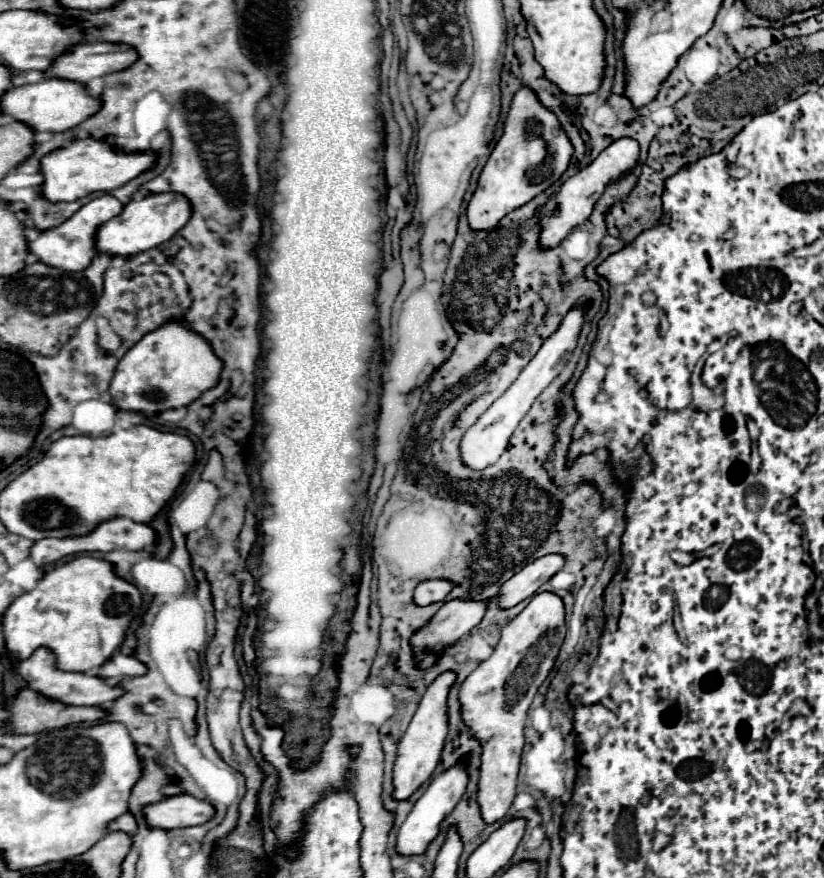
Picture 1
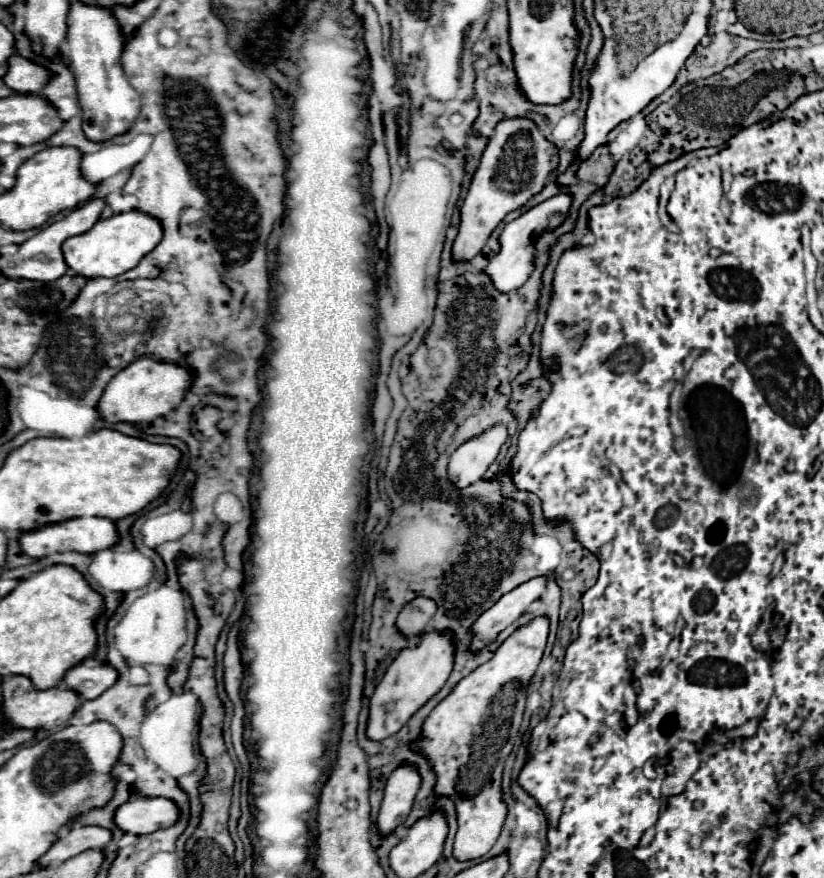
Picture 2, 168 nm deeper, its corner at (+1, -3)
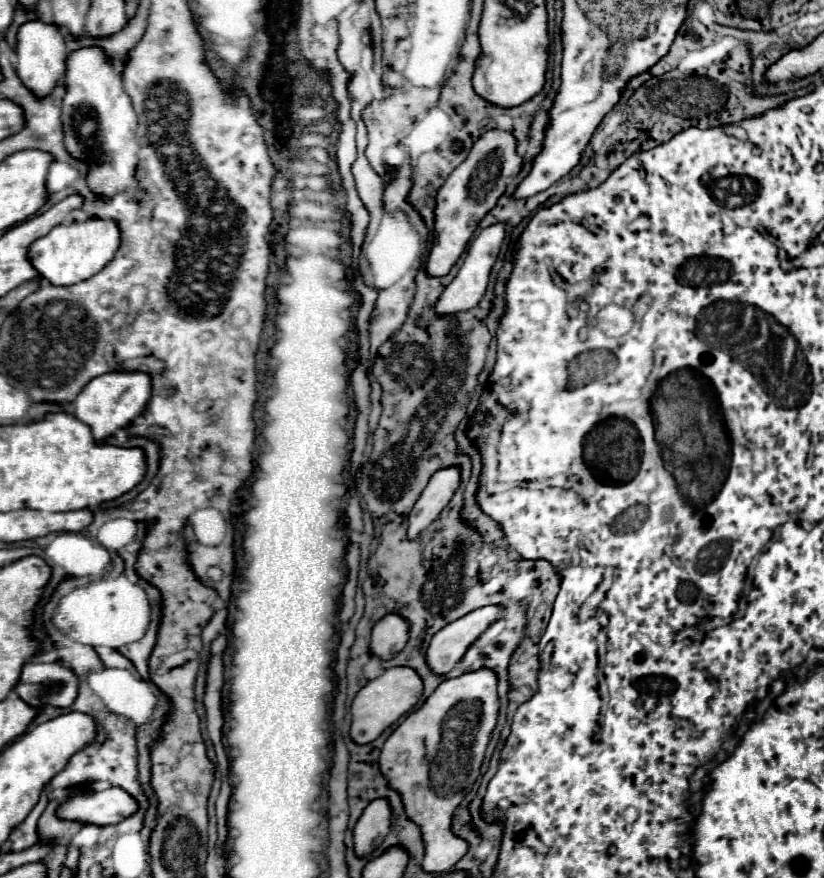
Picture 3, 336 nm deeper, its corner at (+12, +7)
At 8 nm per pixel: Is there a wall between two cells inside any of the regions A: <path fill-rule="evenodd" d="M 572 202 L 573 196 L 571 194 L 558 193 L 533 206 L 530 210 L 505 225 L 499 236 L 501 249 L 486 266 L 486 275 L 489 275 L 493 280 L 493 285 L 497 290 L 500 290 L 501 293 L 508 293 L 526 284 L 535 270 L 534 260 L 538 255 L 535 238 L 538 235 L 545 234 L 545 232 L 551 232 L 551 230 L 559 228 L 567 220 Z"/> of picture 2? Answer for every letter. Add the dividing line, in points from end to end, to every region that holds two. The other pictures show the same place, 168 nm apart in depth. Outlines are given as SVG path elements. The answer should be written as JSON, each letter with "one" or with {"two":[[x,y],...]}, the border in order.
{"A":"one"}

